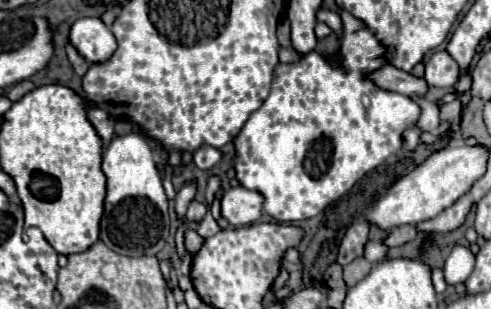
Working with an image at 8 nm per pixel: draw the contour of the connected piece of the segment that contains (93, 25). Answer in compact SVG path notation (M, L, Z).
M96 17L78 19L70 29L70 43L86 59L88 65L104 63L116 51L116 39L112 31Z

